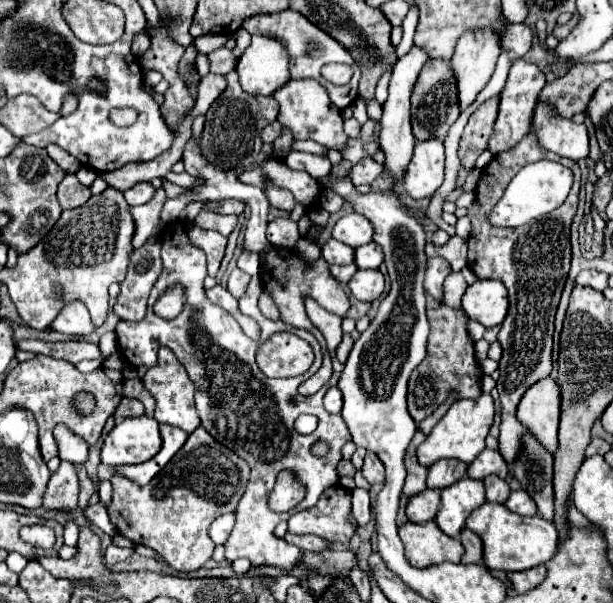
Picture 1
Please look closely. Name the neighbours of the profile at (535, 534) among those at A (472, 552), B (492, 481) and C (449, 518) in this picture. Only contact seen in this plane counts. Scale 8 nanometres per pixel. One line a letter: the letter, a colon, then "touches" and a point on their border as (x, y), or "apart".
A: touches (481, 541)
B: touches (496, 502)
C: touches (472, 512)

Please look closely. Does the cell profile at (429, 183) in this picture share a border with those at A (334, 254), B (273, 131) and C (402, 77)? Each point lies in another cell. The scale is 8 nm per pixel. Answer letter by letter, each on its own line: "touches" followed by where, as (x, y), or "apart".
A: apart
B: apart
C: touches (407, 165)

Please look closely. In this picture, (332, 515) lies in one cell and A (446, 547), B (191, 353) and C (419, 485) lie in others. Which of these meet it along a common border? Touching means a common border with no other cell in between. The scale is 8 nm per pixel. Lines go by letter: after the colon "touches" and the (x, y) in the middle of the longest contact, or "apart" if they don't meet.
A: apart
B: touches (314, 504)
C: apart

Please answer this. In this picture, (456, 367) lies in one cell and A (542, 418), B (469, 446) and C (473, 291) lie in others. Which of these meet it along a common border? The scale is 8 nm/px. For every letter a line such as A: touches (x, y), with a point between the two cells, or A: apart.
A: apart
B: touches (469, 397)
C: touches (465, 312)

